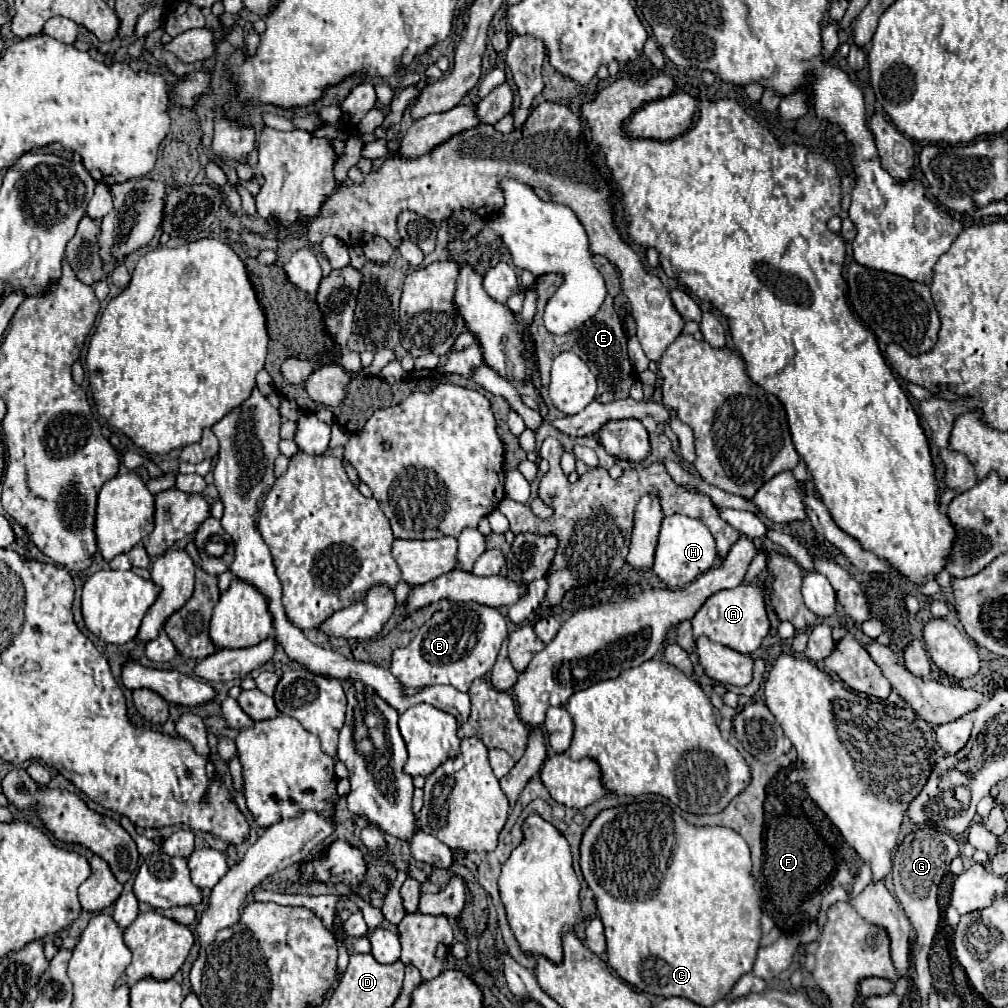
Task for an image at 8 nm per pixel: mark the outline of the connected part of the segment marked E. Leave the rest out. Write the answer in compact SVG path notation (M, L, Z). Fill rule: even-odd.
M594 256L594 264L600 270L600 274L604 276L606 288L608 288L606 300L600 306L598 314L592 316L582 328L572 330L566 336L552 336L552 332L548 332L546 326L544 326L544 322L542 322L542 312L544 312L544 306L550 300L550 296L562 284L562 276L560 274L546 274L546 276L538 278L538 312L534 316L530 332L532 332L534 344L536 344L536 356L538 356L538 370L540 370L540 376L542 376L542 388L546 388L548 382L550 382L550 364L552 364L554 356L558 356L560 352L570 350L570 352L576 352L588 364L588 368L592 370L592 374L596 374L596 378L598 378L596 400L598 402L614 402L614 400L630 396L630 388L632 388L632 384L636 380L636 374L634 374L634 368L632 368L632 364L628 360L628 352L626 352L626 340L628 340L628 336L624 332L622 318L614 310L614 298L620 292L618 270L604 256Z

